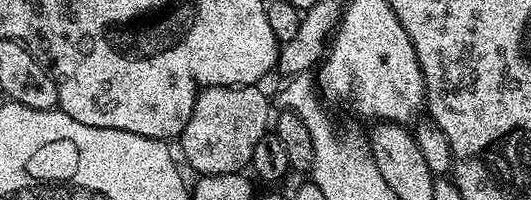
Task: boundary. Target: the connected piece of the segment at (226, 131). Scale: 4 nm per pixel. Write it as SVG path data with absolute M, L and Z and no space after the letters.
M221 85L220 87L212 87L211 89L203 89L199 93L196 103L192 107L192 119L188 119L188 127L184 127L182 136L180 138L180 144L182 144L182 153L186 156L186 161L195 169L195 174L198 175L220 175L221 173L237 173L245 170L249 166L252 159L252 151L256 147L256 143L260 143L260 139L271 128L272 125L272 113L270 117L270 103L272 107L272 101L265 97L261 93L261 88L258 85Z

